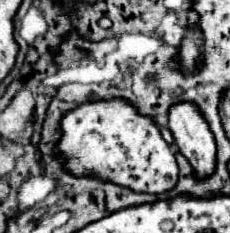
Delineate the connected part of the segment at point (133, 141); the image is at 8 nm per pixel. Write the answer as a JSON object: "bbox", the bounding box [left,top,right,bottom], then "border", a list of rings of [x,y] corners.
{"bbox":[59,99,177,193],"border":[[[111,99],[111,101],[95,101],[79,105],[77,109],[69,111],[61,121],[61,143],[59,151],[65,157],[65,167],[69,173],[81,177],[81,175],[95,175],[105,181],[113,181],[117,185],[129,187],[139,193],[167,193],[177,183],[177,161],[171,147],[161,137],[159,127],[153,123],[153,119],[143,117],[137,113],[133,105],[129,105],[125,99]]]}

